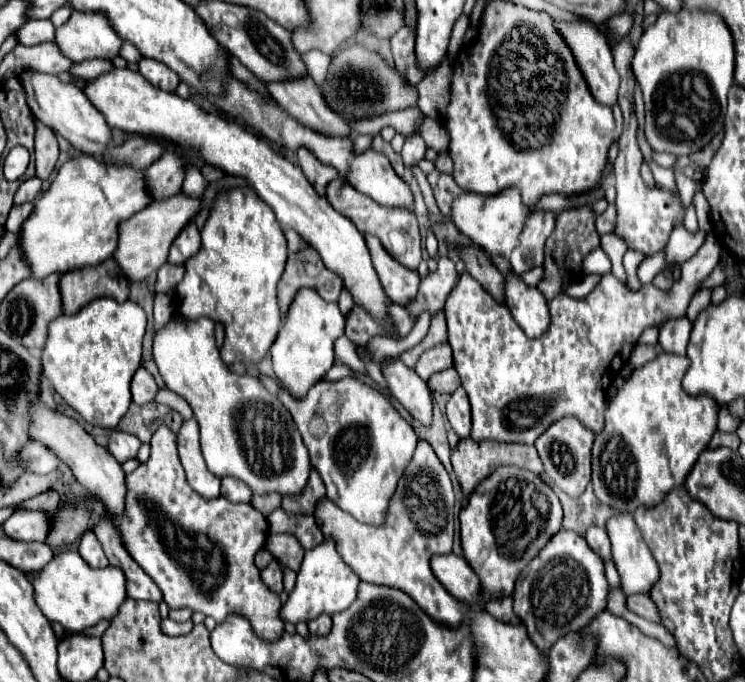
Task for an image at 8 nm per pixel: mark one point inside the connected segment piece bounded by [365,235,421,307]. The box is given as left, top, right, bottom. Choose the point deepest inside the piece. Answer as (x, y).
(401, 284)

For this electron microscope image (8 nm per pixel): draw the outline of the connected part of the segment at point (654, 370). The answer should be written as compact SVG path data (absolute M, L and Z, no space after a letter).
M661 353L657 355L653 361L645 363L643 367L633 369L631 377L623 383L623 387L617 391L615 399L609 403L607 411L605 411L605 429L595 435L595 443L593 443L593 489L595 495L601 503L611 505L615 511L635 511L639 505L657 505L671 489L683 485L689 469L695 465L697 457L701 455L701 451L707 449L715 429L717 429L717 417L719 417L719 409L717 405L713 405L713 401L709 401L709 397L689 397L689 393L681 393L681 377L685 375L685 369L689 367L689 359L675 355L675 353Z

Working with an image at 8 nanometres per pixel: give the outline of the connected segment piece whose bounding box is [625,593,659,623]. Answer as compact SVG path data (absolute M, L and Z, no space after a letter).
M635 593L633 597L627 597L627 599L625 599L625 605L627 605L633 613L637 613L637 615L649 619L649 621L655 621L655 623L659 621L657 607L655 607L655 603L649 599L649 595Z

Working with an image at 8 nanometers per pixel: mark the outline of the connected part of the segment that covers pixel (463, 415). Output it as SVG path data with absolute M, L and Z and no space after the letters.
M459 387L455 393L451 393L451 399L447 403L447 419L459 437L470 436L472 427L471 407L469 399L465 397L465 389Z

